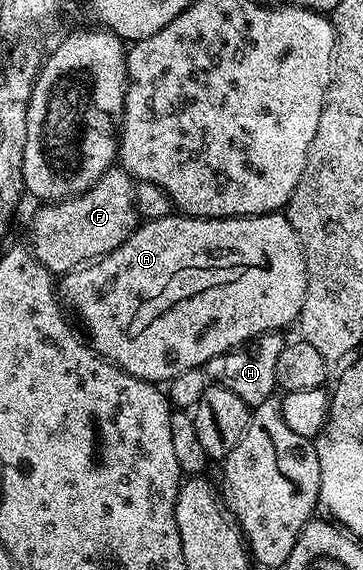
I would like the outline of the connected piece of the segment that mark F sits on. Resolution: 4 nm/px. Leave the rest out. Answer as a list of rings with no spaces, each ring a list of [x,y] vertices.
[[[123,168],[103,174],[86,192],[75,198],[41,205],[32,218],[30,249],[54,276],[63,276],[97,258],[105,257],[131,236],[138,225],[136,202],[132,199],[134,179]]]

